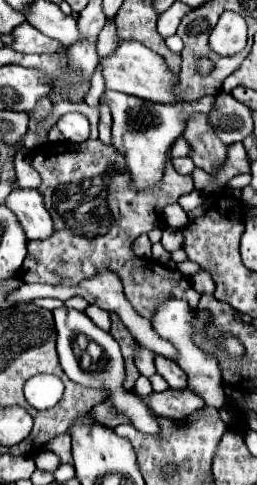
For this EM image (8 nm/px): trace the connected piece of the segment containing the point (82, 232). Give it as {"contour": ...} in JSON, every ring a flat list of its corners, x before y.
{"contour":[[87,140,81,144,71,144,71,142,59,142,59,144,45,144,35,150,33,156,33,168,41,176,41,186,39,192,43,196,45,208,49,210,53,218,53,236,45,240,29,240,27,244,27,255,25,262,19,270,19,278,27,284,39,282,39,284,63,284,63,286,77,286,83,280,93,278,101,270,111,270,119,276,123,282,123,292,125,298,131,302,135,312,147,320,153,318,157,306,167,302,169,298,183,298,189,302,189,306,197,306,201,294,193,290,189,280,179,272,171,270,169,266,153,262,145,258,135,258,131,254,131,242,153,228,157,228,163,220,163,208,167,204,173,204,179,200,179,196,189,194,193,190,193,178,191,176,181,176,173,170,171,162,167,162,167,170,159,186,153,186,147,192,135,192,131,190,127,182,127,168,123,162,121,154,115,154,113,146,107,146,99,140]]}

